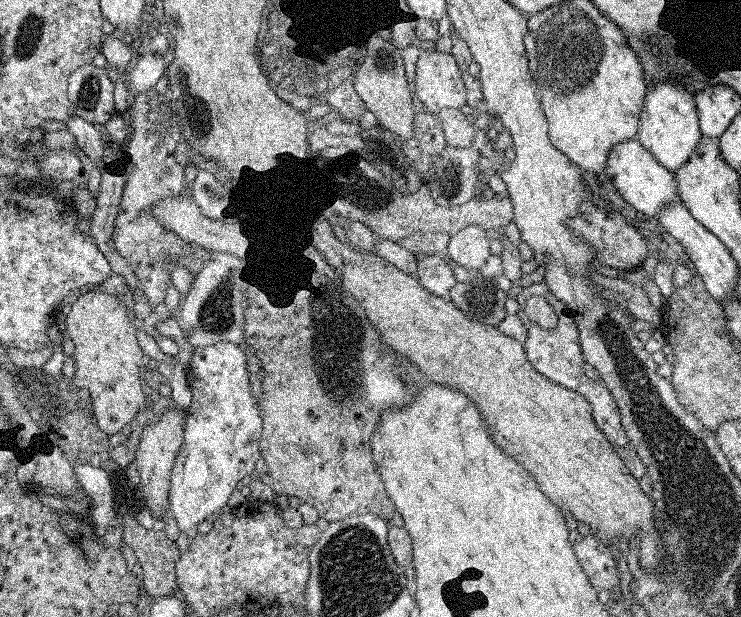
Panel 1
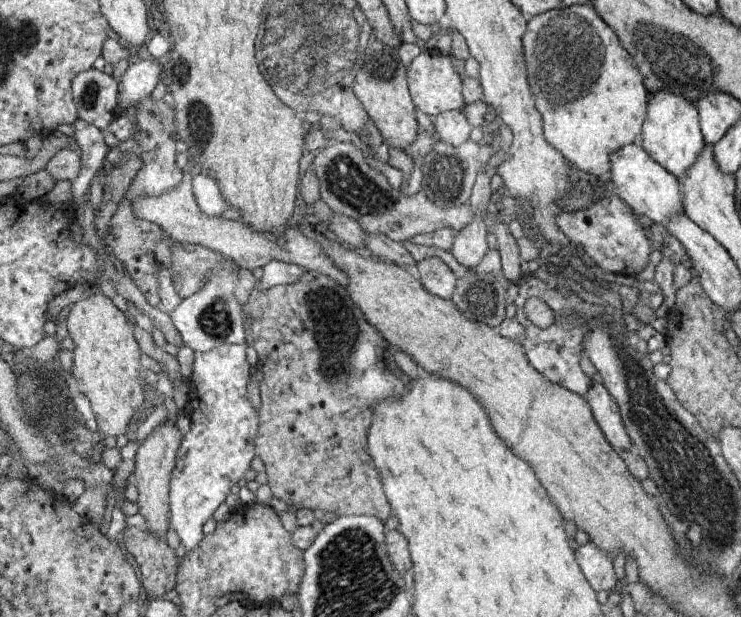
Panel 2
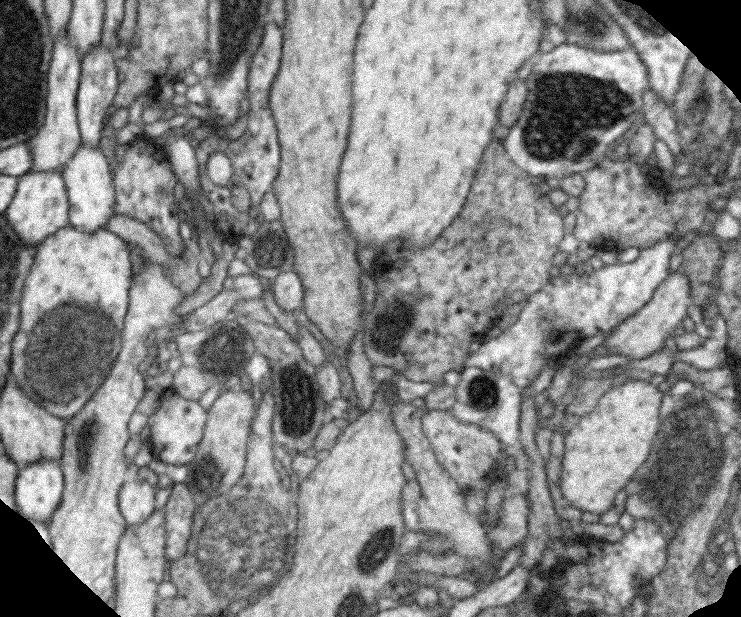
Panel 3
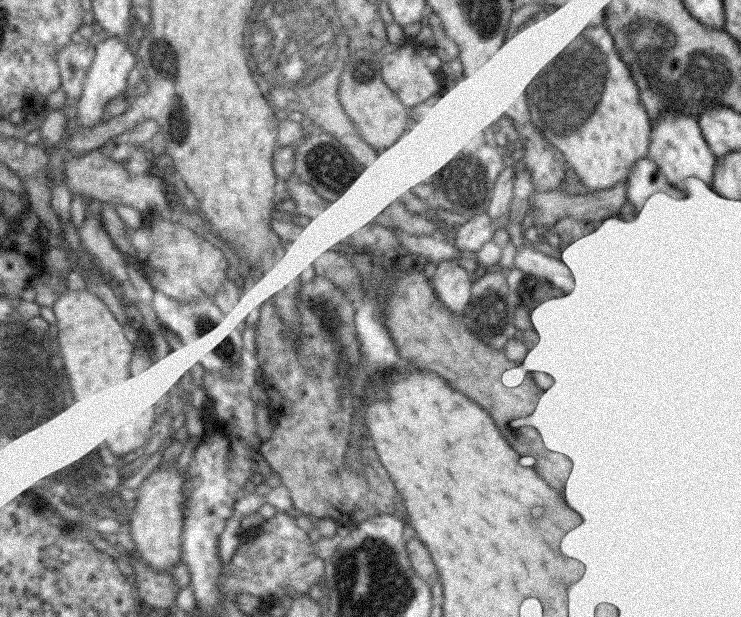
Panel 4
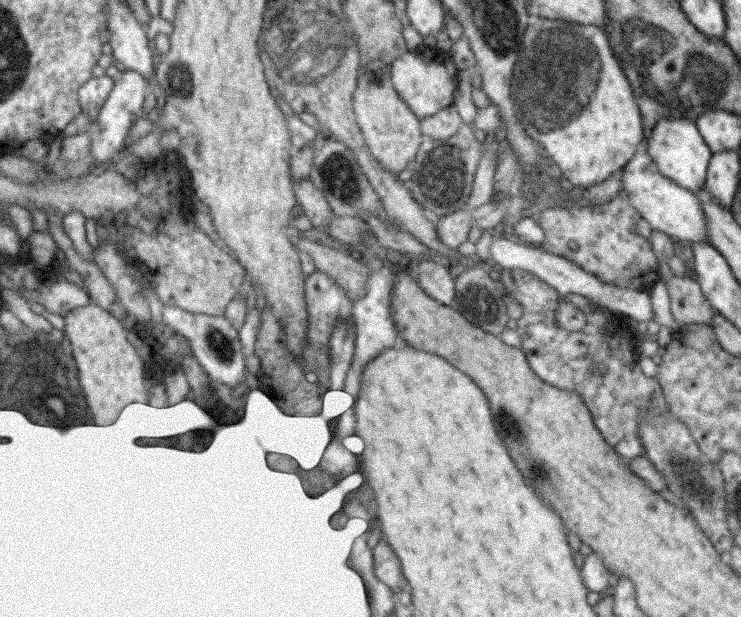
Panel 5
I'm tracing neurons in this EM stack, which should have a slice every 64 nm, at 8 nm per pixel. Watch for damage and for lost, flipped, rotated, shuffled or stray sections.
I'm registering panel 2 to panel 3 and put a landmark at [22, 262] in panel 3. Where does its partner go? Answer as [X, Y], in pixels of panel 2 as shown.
[649, 86]

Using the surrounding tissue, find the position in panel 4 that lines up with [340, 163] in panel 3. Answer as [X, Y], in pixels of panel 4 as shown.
[494, 425]

